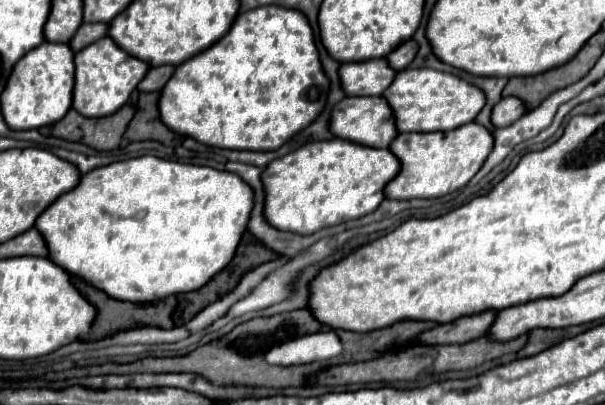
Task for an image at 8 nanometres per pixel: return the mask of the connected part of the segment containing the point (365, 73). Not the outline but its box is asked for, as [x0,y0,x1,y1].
[340,59,398,95]

